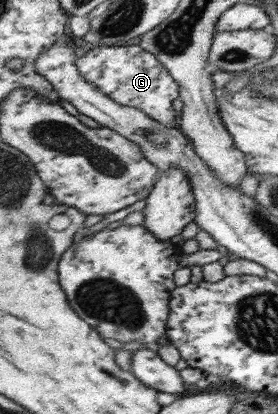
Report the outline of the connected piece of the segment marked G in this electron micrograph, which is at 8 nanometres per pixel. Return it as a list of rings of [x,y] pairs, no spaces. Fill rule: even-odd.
[[[140,45],[107,46],[89,51],[78,58],[77,65],[87,81],[103,90],[103,93],[113,100],[117,100],[119,104],[142,109],[155,120],[162,121],[165,125],[176,126],[177,110],[173,106],[173,100],[180,97],[180,86],[155,54]]]

